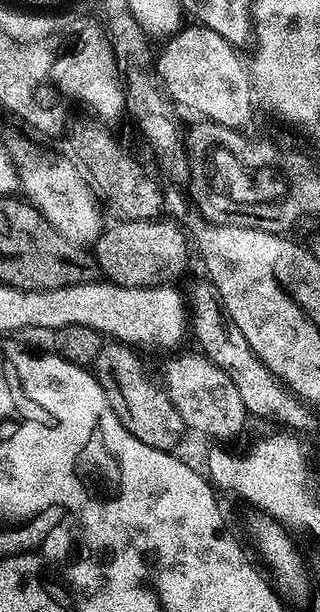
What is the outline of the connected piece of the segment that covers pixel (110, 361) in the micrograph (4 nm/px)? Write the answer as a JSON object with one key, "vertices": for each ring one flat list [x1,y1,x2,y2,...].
{"vertices":[[114,340,104,341,101,352,97,352,97,360,93,367,95,379,101,384,113,412,141,440,141,444,149,444,149,448,174,451,175,445,185,435,185,427,181,420,181,412,169,400,166,389,159,386,147,375,143,362,132,347]]}

